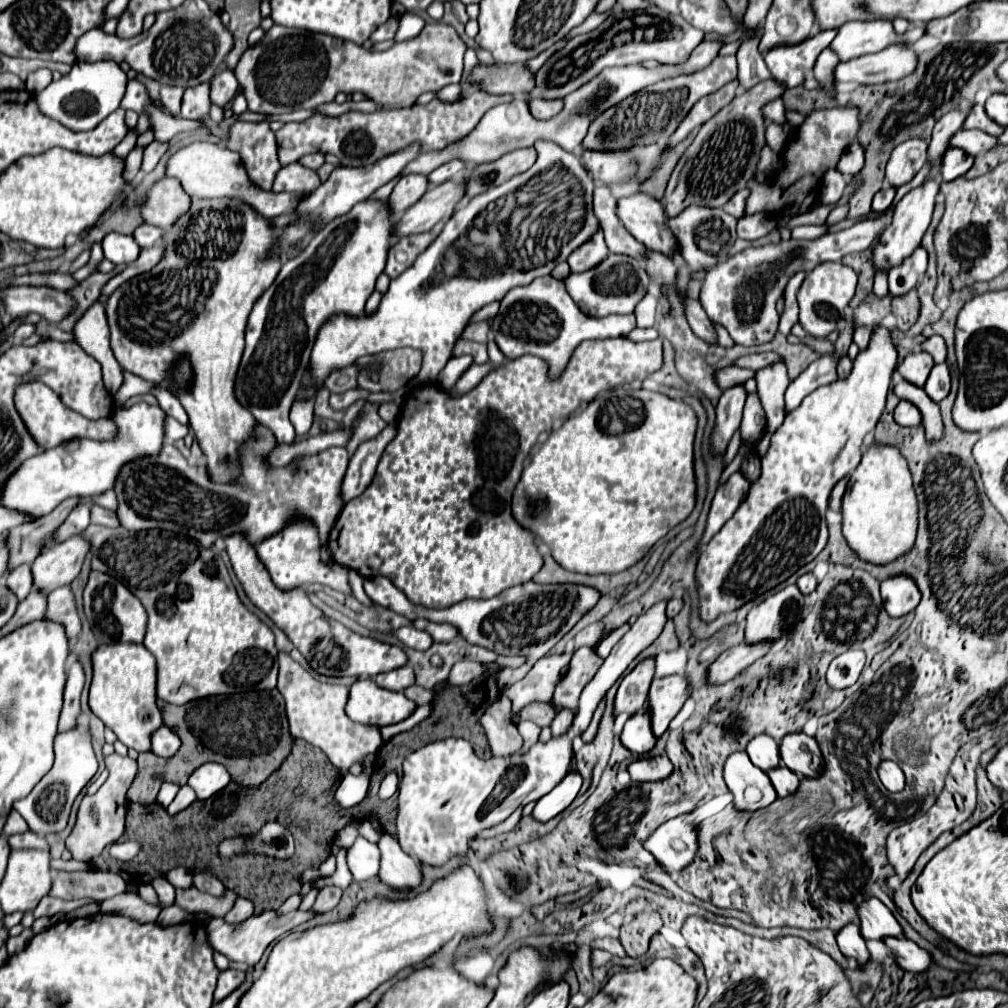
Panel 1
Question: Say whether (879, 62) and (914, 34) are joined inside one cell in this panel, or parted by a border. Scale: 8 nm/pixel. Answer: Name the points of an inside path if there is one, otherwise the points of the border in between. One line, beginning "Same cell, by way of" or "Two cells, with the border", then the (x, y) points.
Two cells, with the border (841, 62), (851, 61), (852, 59), (862, 57), (862, 55), (879, 53), (881, 50), (887, 49), (887, 46), (892, 46), (896, 43), (912, 46)

